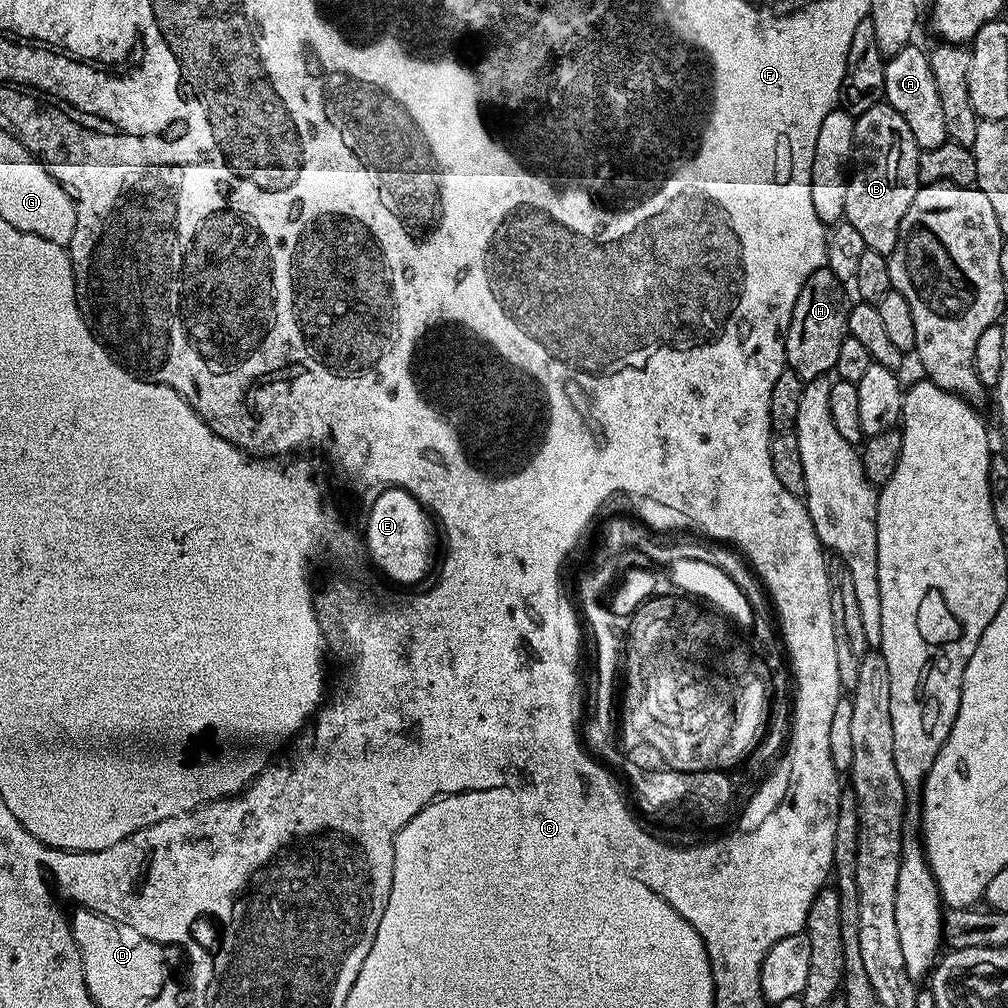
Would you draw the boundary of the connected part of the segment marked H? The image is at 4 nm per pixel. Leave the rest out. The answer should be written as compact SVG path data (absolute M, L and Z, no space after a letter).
M827 266L818 269L814 274L810 274L810 278L806 278L806 282L802 286L802 290L798 294L798 302L794 302L794 314L792 315L792 321L790 322L790 326L788 327L788 335L784 338L784 359L786 361L787 367L794 374L798 374L801 380L807 382L809 380L813 380L814 378L818 378L819 376L828 376L829 373L835 369L836 363L838 362L838 350L842 346L842 342L844 341L844 337L848 335L848 310L850 307L850 299L848 300L848 296L844 293L845 285L835 276Z

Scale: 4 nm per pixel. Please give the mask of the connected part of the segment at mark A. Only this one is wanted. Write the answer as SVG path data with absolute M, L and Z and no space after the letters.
M909 46L898 50L898 54L887 57L884 65L884 100L902 118L906 118L906 126L910 126L910 134L914 134L914 142L923 150L937 148L949 143L946 130L946 118L942 114L942 98L938 98L938 86L934 86L934 70L930 70L928 52L925 49Z

